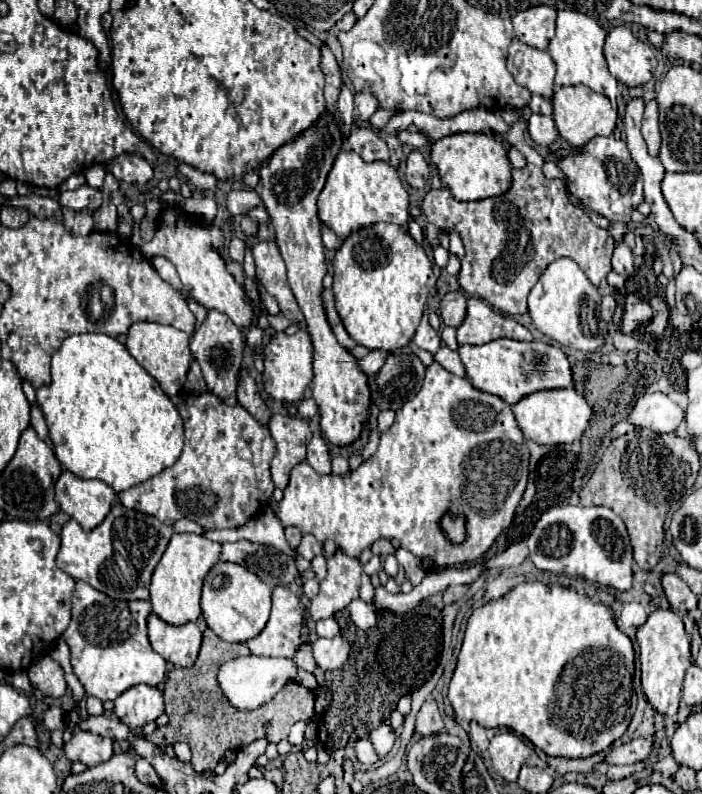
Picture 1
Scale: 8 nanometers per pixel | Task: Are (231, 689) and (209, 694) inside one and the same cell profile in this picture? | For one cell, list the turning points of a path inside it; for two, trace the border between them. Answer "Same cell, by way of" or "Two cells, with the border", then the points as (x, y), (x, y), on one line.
Two cells, with the border (251, 655), (239, 656), (222, 663), (217, 674), (218, 687), (222, 695), (232, 704), (232, 707), (235, 707), (238, 711), (255, 711), (269, 702)

